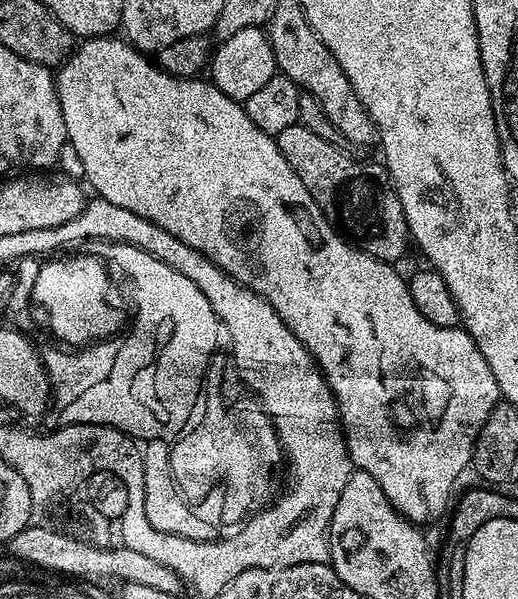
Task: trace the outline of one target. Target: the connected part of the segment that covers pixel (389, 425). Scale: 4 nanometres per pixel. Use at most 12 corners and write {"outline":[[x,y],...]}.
{"outline":[[119,36],[55,74],[100,198],[301,340],[435,522],[501,401],[274,137]]}

